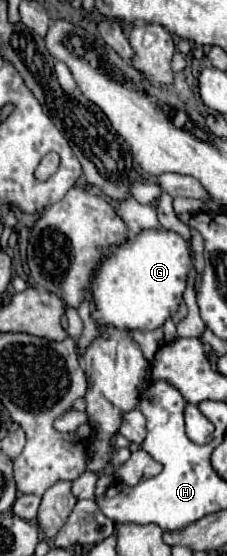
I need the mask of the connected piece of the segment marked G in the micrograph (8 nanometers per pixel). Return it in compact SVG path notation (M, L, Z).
M145 230L123 242L95 272L91 284L95 322L101 326L113 324L121 330L153 330L163 326L183 298L189 268L189 248L185 240L171 230Z

